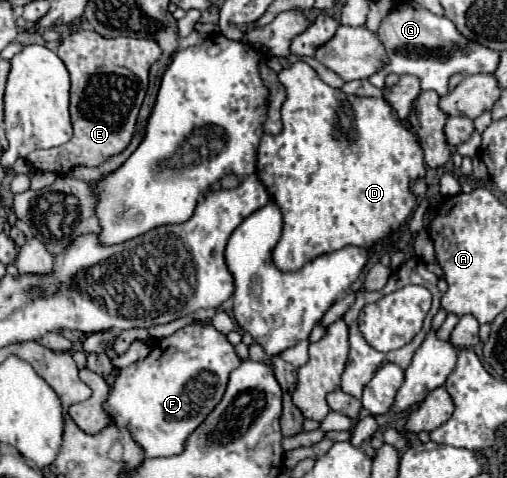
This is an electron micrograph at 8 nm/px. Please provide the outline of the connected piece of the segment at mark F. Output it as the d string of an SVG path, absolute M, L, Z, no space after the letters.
M212 324L180 328L172 336L156 340L146 360L118 370L104 408L116 426L130 430L148 458L180 454L186 438L222 400L228 376L240 362L234 346Z

